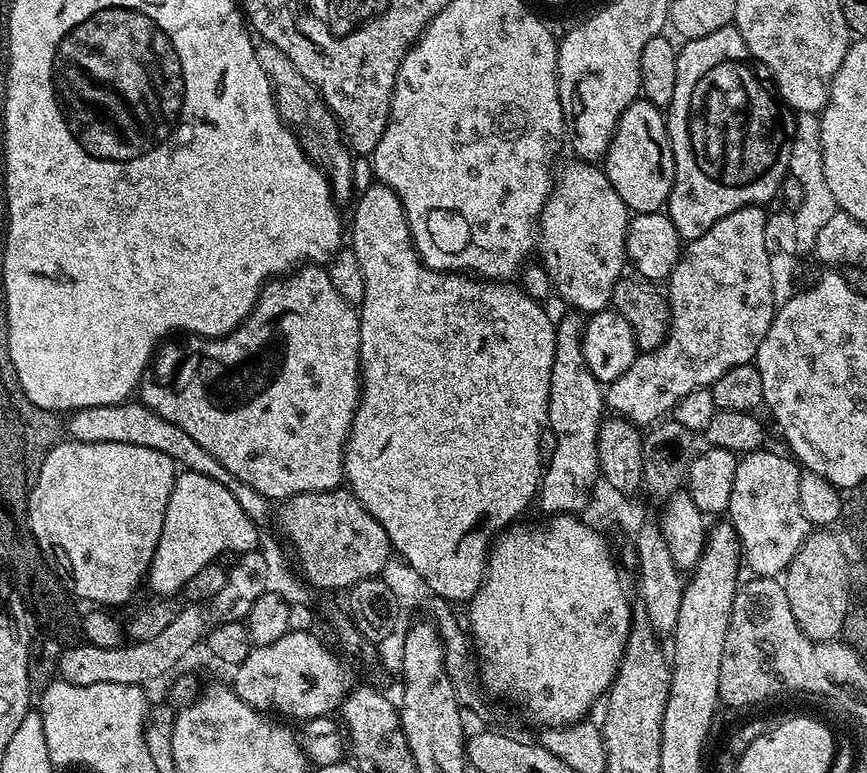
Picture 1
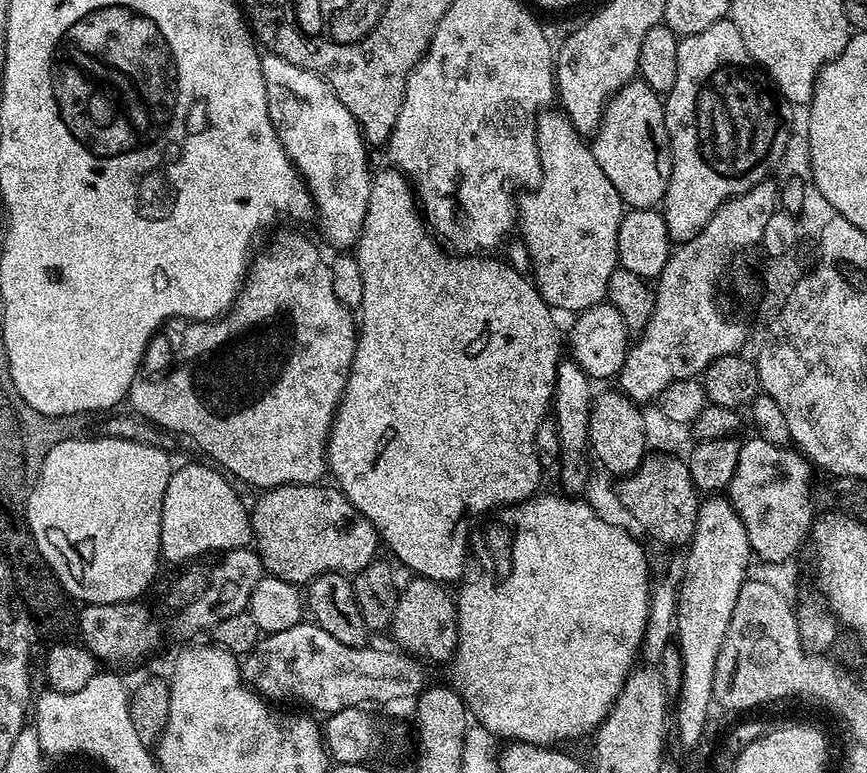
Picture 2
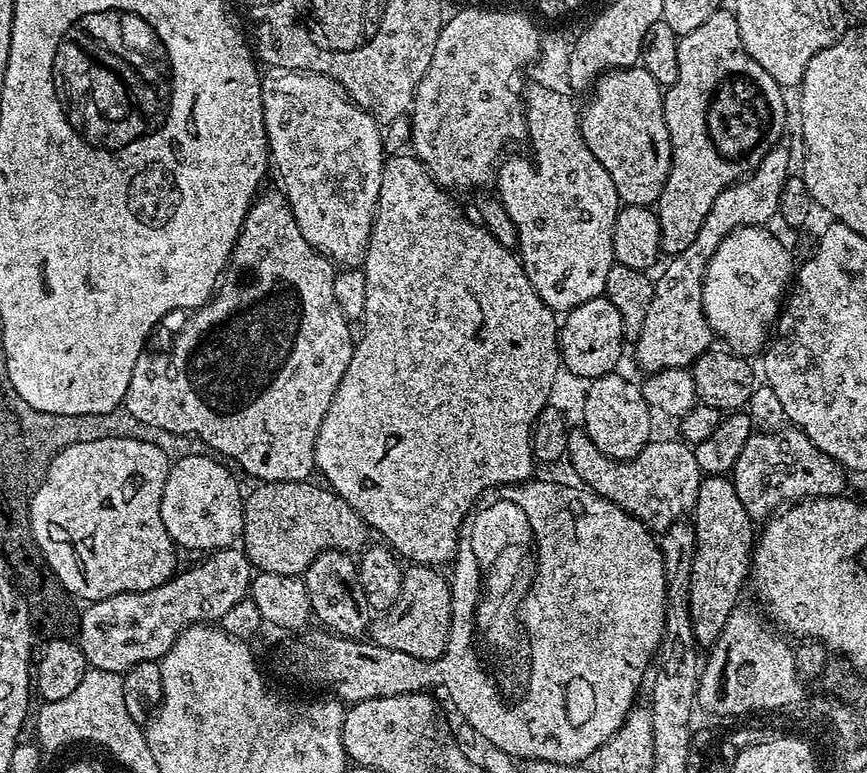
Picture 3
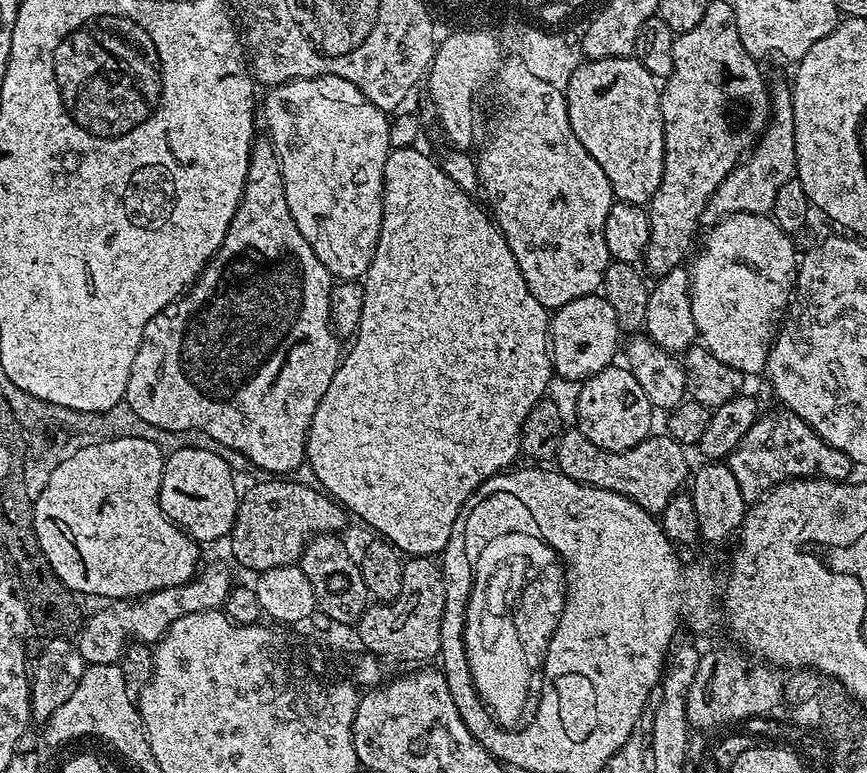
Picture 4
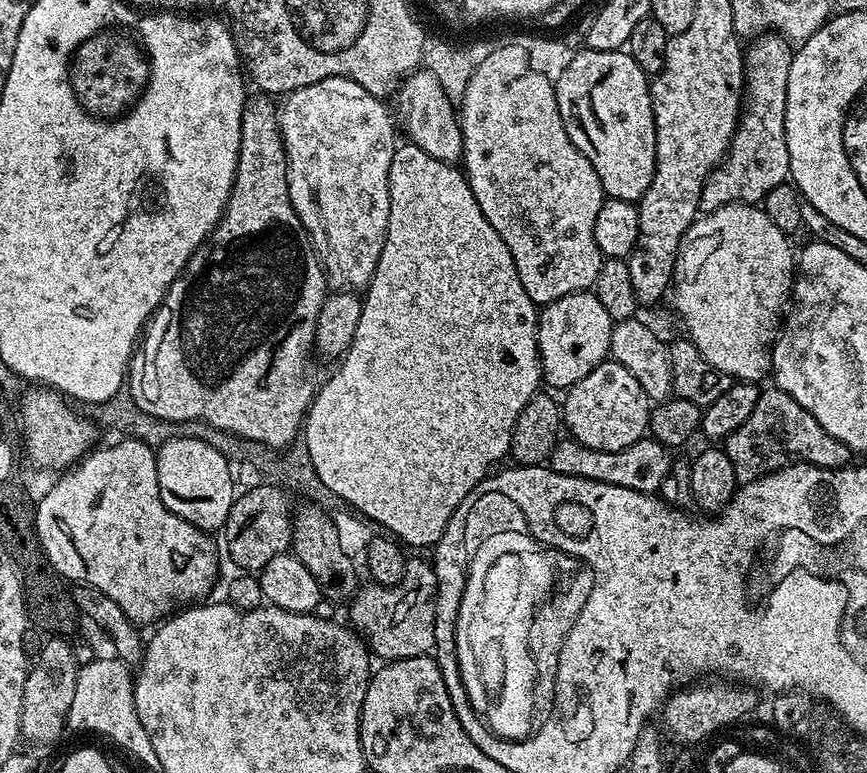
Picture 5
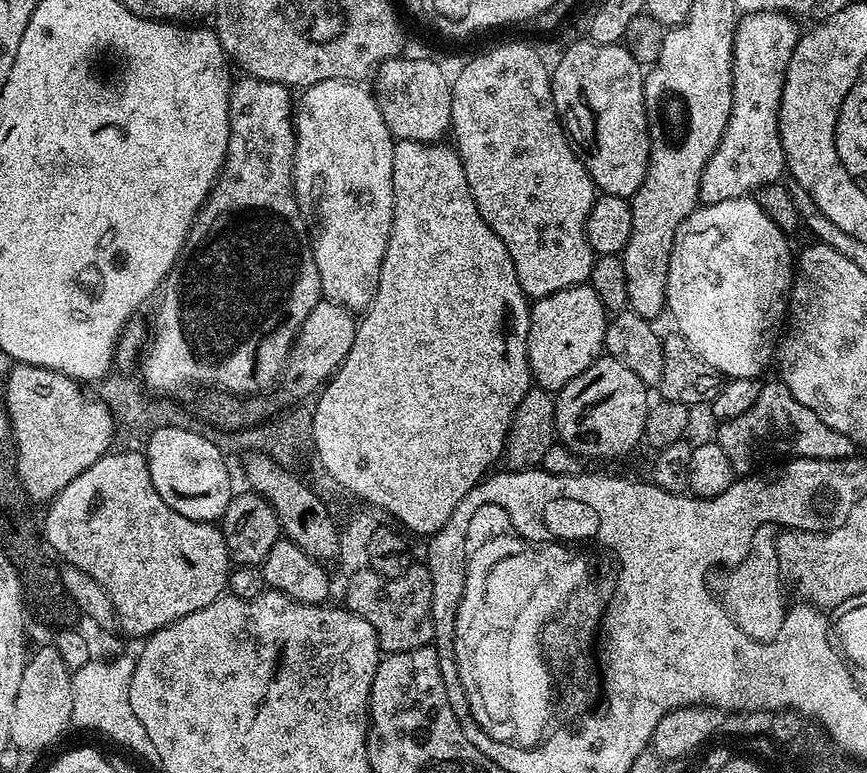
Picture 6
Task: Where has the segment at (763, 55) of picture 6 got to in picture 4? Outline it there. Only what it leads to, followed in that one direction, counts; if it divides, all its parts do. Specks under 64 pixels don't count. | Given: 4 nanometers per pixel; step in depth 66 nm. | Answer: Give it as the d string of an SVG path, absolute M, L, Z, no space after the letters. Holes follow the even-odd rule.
M787 83L772 84L770 88L770 123L752 145L750 154L737 164L734 170L722 178L718 190L708 199L701 225L716 225L728 216L736 214L765 215L774 206L774 194L796 174L796 151L794 150L794 102L792 89Z

